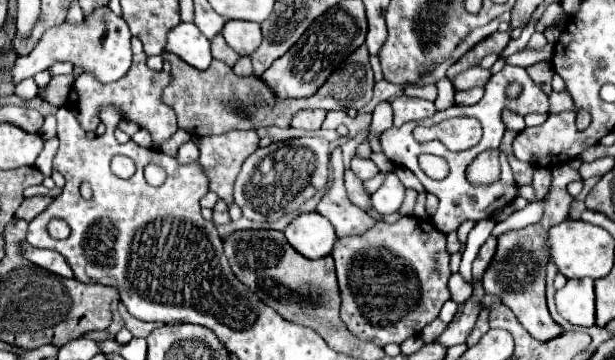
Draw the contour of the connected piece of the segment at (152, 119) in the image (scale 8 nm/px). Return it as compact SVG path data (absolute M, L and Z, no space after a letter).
M131 39L133 45L133 63L131 69L119 79L113 81L111 85L103 85L101 81L95 81L95 77L91 77L91 73L83 73L77 81L75 81L75 89L69 95L69 103L67 109L71 109L71 113L75 113L77 121L81 123L81 127L85 131L95 131L97 125L101 123L99 119L99 109L103 105L113 105L121 111L123 119L137 123L139 127L147 129L151 133L153 139L153 147L159 149L163 141L167 141L179 127L177 127L177 117L175 111L171 107L167 107L167 103L163 103L163 89L171 83L171 75L163 73L163 71L151 71L145 65L145 51L141 47L139 39Z

